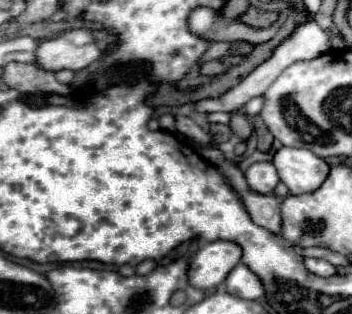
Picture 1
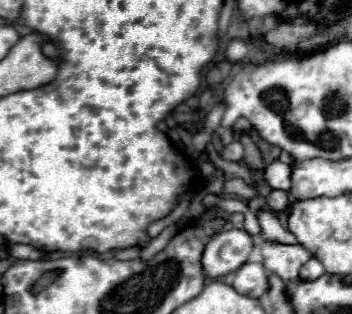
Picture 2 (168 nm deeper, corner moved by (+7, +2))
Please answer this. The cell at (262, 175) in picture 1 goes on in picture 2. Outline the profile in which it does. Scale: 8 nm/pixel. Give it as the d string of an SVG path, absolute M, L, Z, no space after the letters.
M274 161L264 171L264 179L268 181L268 185L274 189L282 189L282 191L290 189L290 175L292 175L292 167L282 161Z

